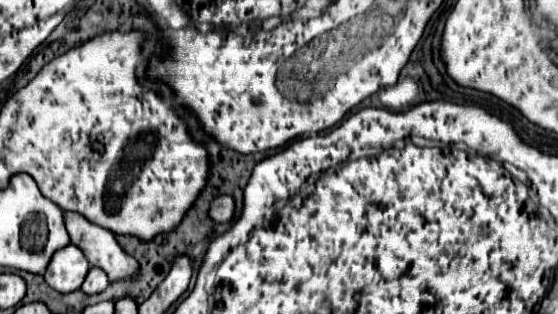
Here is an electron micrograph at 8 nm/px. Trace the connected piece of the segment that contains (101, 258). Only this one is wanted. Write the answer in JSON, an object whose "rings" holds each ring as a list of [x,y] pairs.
{"rings":[[[65,213],[65,227],[71,235],[73,245],[83,251],[91,267],[99,267],[107,273],[109,283],[125,281],[139,273],[137,259],[121,249],[113,233],[89,223],[77,213]]]}

